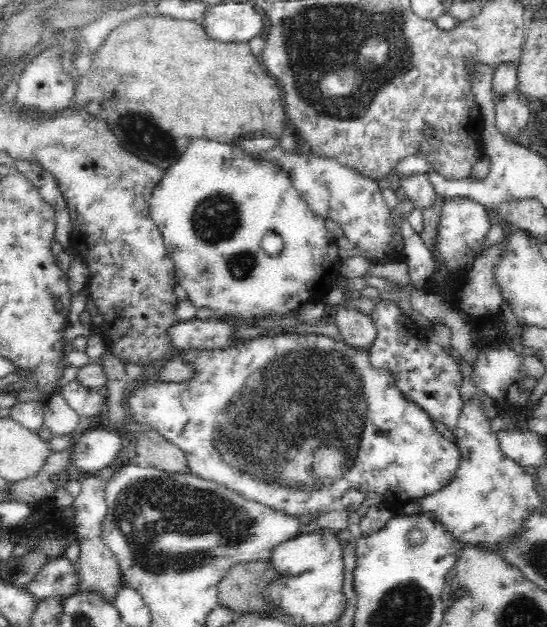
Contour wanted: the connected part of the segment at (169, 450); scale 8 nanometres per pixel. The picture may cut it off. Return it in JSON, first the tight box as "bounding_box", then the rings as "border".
{"bounding_box":[136,431,188,472],"border":[[[157,431],[144,432],[136,442],[136,452],[143,456],[148,466],[169,472],[188,472],[182,449],[164,439]]]}

